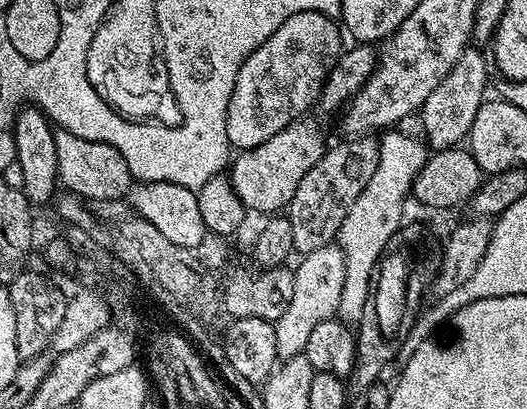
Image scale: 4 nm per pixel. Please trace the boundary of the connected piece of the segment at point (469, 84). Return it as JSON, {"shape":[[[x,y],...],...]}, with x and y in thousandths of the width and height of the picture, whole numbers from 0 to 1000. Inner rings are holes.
{"shape":[[[901,112],[888,115],[875,132],[867,161],[837,191],[837,210],[806,240],[803,262],[793,276],[791,293],[803,301],[803,323],[810,330],[808,350],[820,364],[861,362],[877,355],[892,335],[898,289],[905,289],[905,269],[917,254],[924,215],[924,166],[928,176],[928,147],[915,137],[911,120]]]}

